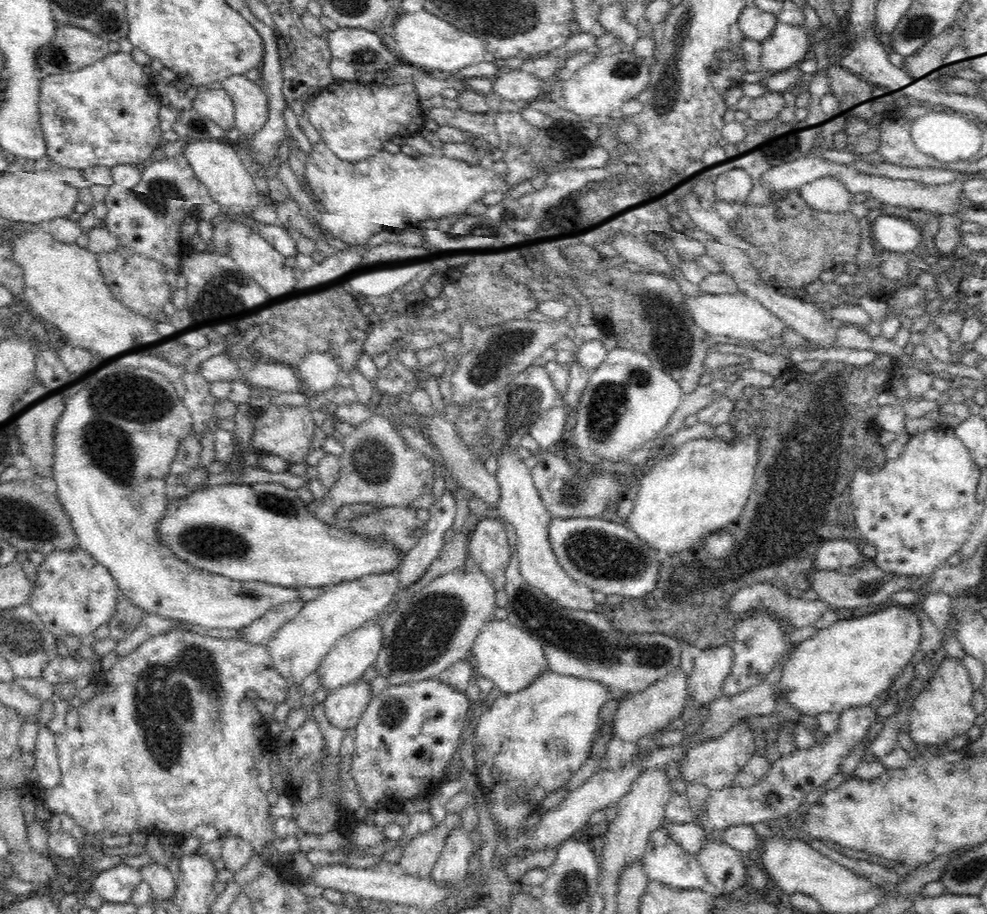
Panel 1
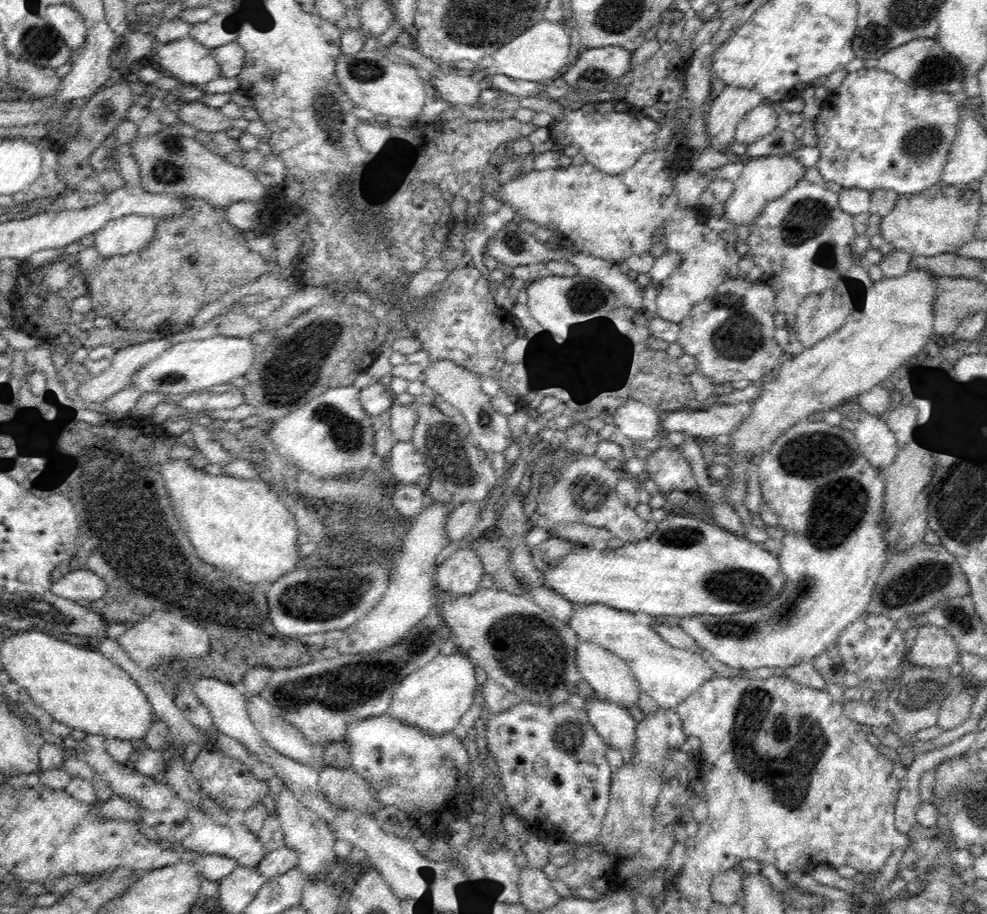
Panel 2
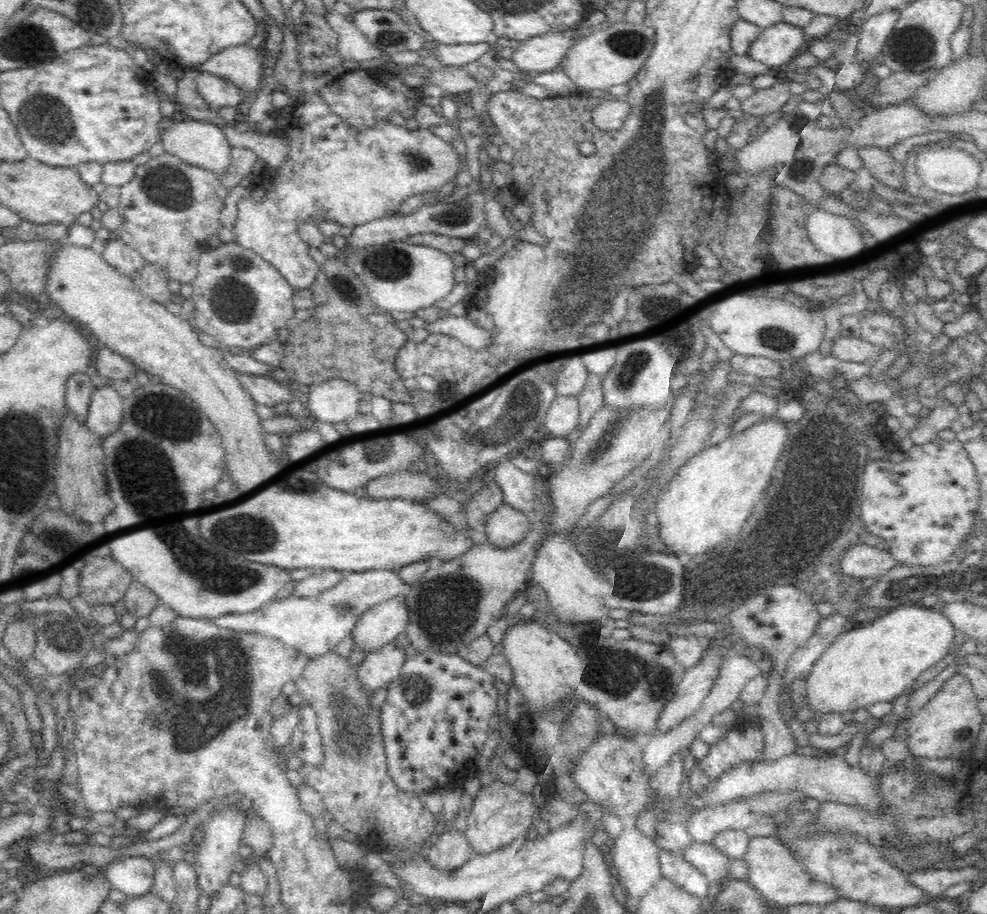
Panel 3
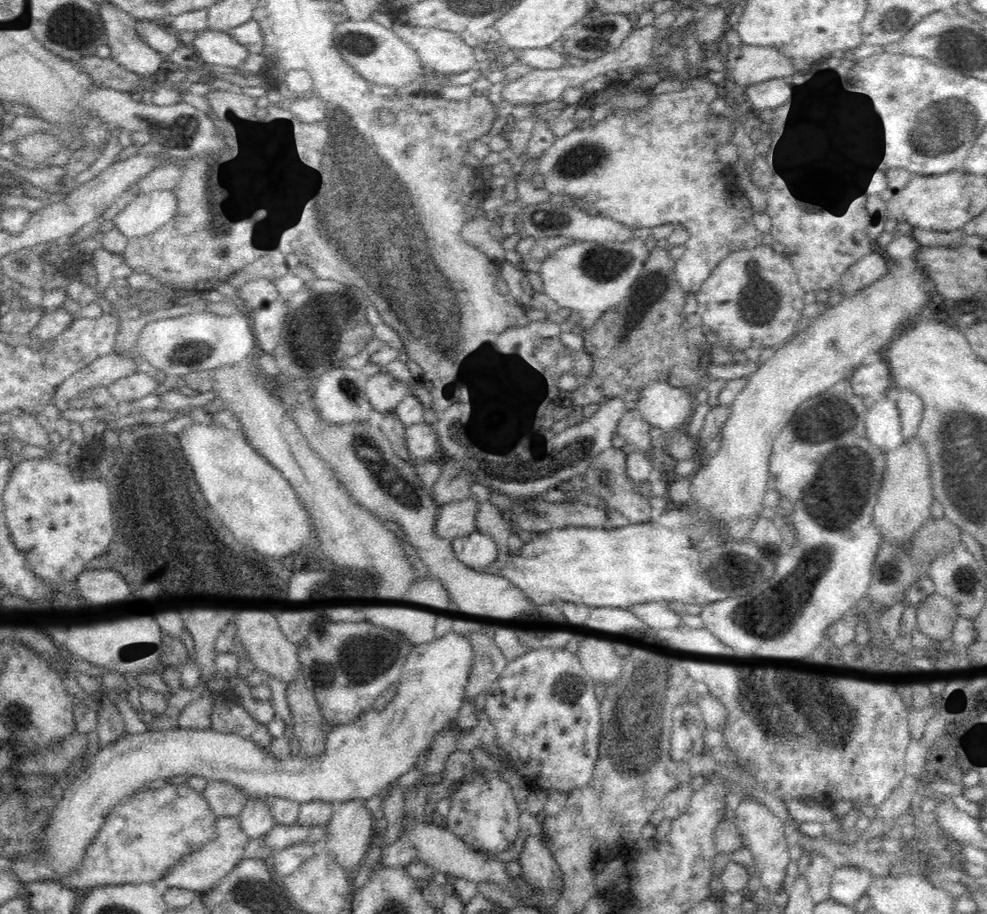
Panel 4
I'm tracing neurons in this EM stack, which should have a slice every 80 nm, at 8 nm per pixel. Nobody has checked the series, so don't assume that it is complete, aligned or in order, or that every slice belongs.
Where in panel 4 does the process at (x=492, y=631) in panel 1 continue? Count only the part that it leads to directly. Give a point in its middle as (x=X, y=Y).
(x=361, y=758)

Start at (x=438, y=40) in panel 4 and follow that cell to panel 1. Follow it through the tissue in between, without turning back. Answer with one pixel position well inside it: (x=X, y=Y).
(x=516, y=85)

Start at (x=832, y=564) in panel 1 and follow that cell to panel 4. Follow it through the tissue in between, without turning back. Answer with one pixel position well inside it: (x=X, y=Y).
(x=98, y=588)

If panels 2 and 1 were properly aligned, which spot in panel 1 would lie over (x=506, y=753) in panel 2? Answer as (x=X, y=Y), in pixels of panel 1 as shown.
(x=454, y=723)

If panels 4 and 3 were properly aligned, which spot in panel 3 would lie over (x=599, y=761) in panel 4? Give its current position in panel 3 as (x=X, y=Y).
(x=389, y=756)

